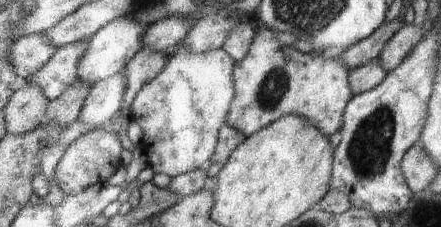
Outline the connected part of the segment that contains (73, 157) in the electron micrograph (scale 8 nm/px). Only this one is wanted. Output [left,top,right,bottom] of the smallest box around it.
[55,128,123,195]

